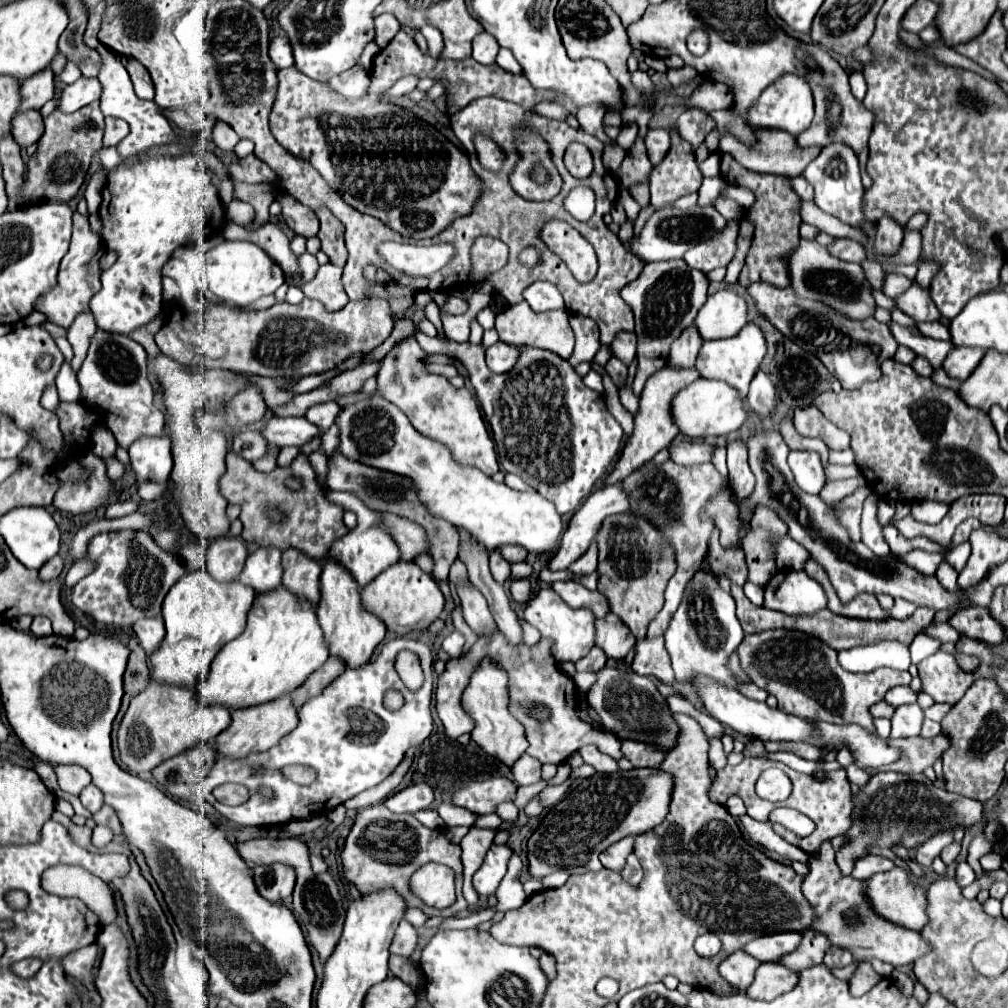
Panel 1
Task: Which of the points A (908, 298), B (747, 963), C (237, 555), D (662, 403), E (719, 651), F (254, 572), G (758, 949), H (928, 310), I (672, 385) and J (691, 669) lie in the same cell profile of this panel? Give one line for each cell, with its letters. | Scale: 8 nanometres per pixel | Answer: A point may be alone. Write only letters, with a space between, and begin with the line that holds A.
A H
B
C
D I
E J
F
G

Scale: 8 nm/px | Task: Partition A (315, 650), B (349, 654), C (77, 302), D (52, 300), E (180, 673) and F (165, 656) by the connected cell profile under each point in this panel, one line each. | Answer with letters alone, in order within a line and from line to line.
A
B
C D
E F

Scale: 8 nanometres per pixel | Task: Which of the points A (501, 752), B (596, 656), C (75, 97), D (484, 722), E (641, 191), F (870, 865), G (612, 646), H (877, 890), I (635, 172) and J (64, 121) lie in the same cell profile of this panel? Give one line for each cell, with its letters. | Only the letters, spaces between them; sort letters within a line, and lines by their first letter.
A D
B
C
E
F
G
H
I
J

